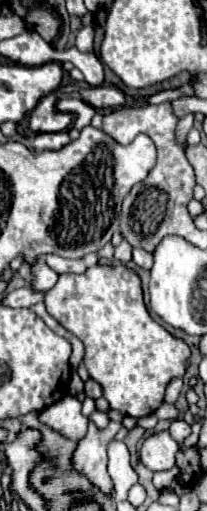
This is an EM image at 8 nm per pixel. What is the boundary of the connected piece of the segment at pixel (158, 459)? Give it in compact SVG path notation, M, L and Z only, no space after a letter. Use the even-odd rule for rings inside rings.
M166 430L152 432L146 436L146 440L140 446L140 460L152 472L170 470L176 464L174 460L176 450L178 450L178 442Z

